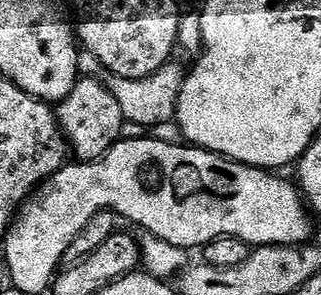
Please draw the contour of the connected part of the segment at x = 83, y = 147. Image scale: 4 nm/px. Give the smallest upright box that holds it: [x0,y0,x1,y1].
[56,78,124,163]

